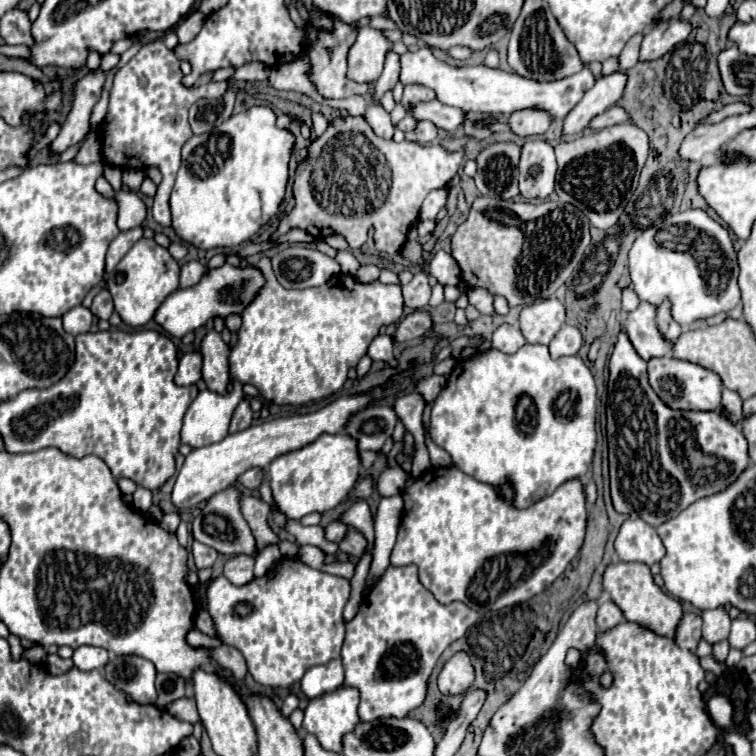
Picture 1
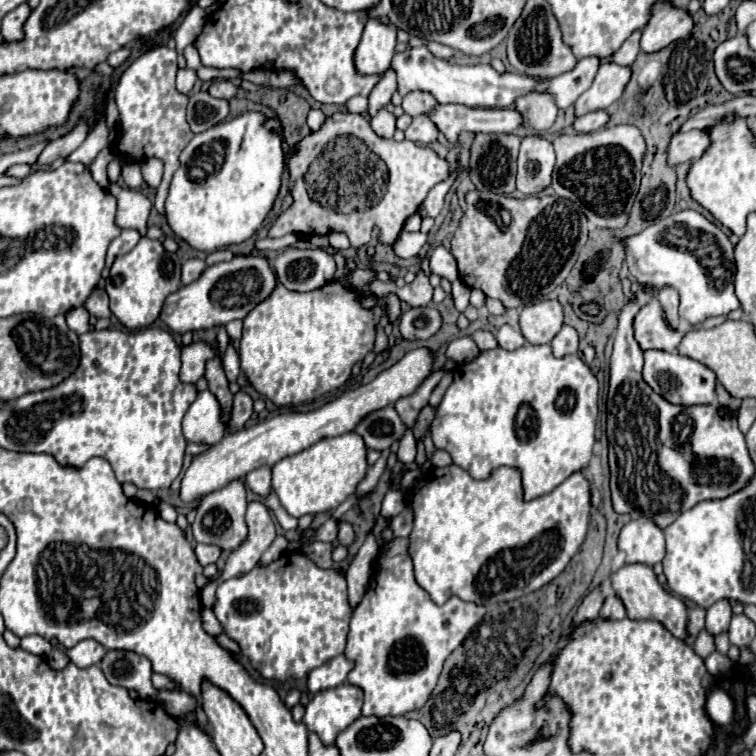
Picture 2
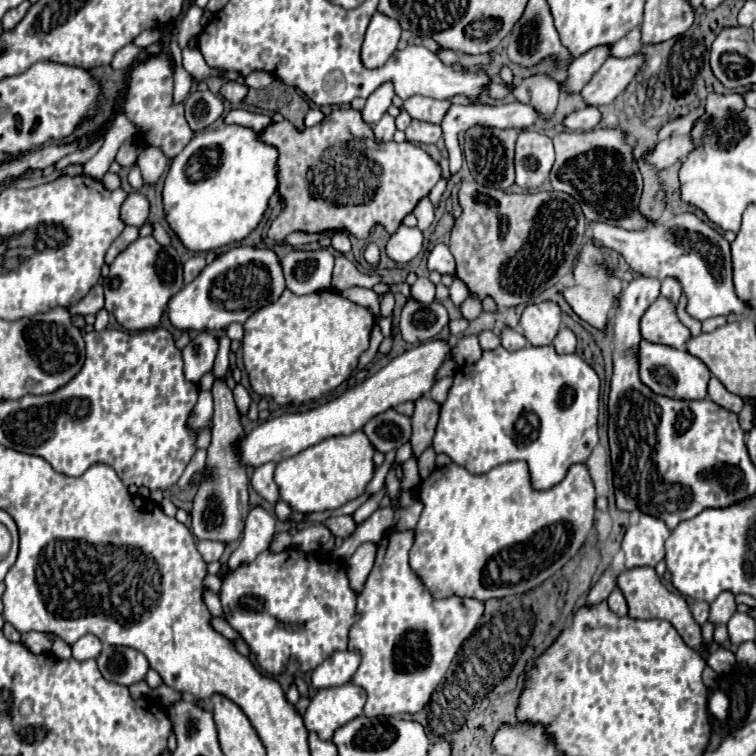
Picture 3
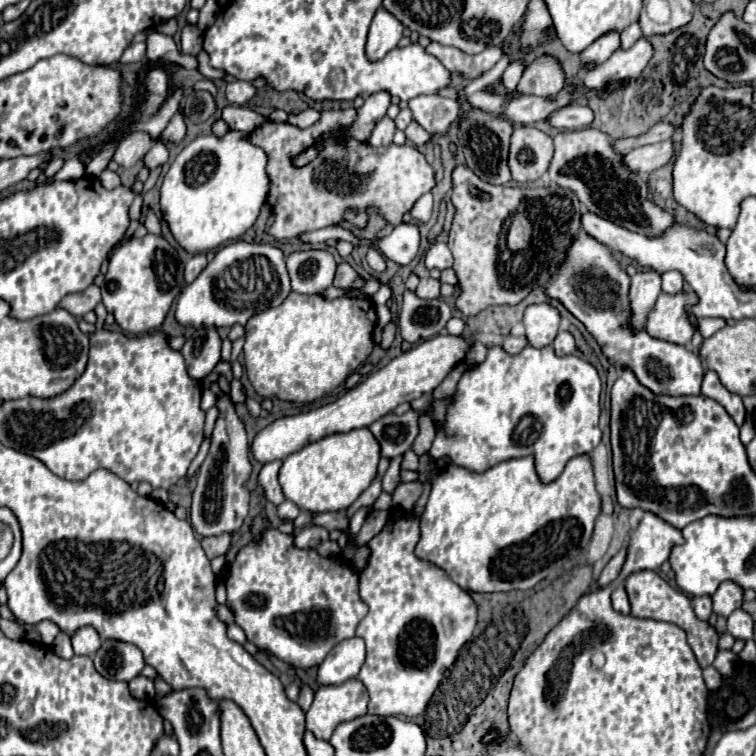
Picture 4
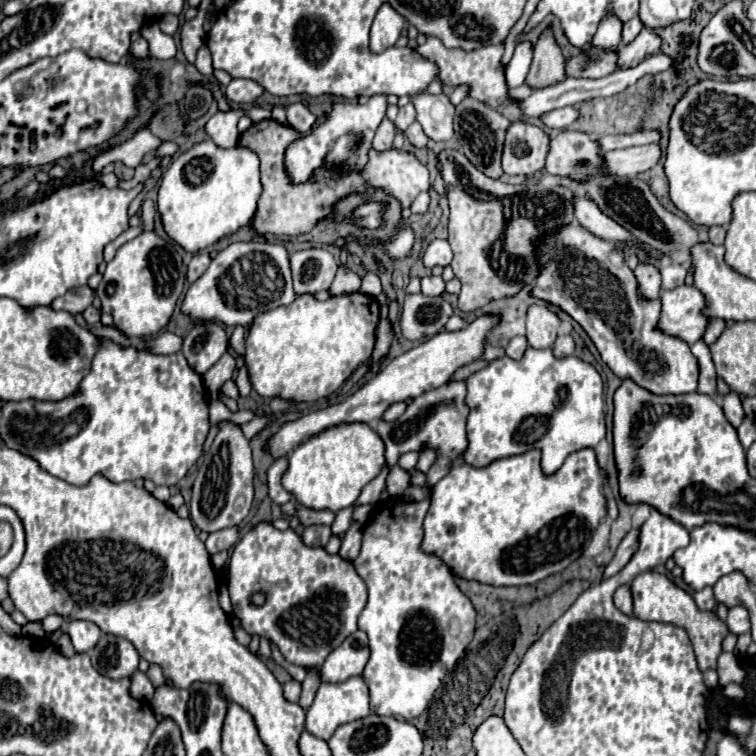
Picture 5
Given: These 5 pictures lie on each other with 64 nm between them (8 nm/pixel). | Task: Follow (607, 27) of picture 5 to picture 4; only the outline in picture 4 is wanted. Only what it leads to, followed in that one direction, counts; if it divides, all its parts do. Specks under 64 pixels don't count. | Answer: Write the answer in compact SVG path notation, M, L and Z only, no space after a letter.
M610 30L606 34L602 34L596 42L592 42L584 52L582 52L582 66L584 68L592 68L602 64L604 60L608 60L608 56L612 56L612 52L620 46L620 32L618 30Z

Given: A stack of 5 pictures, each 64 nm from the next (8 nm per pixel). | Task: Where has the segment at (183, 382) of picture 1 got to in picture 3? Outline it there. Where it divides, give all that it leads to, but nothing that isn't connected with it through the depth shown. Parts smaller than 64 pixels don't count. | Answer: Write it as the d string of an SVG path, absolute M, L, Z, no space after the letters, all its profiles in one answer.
M204 330L196 338L192 338L188 346L182 350L186 380L198 382L206 372L212 372L216 352L218 352L218 340L210 332Z

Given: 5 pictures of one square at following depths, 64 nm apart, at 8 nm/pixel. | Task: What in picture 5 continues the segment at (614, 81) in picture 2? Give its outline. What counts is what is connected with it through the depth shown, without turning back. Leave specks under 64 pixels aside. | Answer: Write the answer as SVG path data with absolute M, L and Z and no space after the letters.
M642 28L642 32L636 36L634 42L620 48L618 66L620 68L630 68L632 64L638 64L646 56L656 54L660 50L660 42L662 42L660 36L652 28Z

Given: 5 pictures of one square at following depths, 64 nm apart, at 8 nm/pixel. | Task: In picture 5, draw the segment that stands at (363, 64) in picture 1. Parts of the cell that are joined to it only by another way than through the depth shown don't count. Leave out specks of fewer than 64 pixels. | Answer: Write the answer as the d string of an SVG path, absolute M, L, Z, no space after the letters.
M388 2L380 6L372 30L370 30L370 50L372 52L382 52L390 46L396 44L400 38L402 28L406 26L406 20L402 14L398 14Z

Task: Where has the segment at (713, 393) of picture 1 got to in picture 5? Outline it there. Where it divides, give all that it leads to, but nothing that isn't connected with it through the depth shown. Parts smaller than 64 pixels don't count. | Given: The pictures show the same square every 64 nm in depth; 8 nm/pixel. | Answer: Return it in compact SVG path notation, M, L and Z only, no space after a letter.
M570 222L540 234L534 244L534 254L540 272L530 296L550 302L574 318L618 378L634 380L654 394L686 394L696 390L698 362L690 346L658 328L662 302L660 298L650 300L642 296L622 248L594 236L578 222Z

